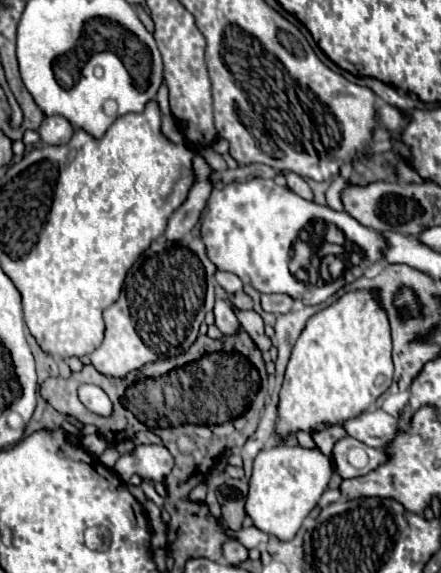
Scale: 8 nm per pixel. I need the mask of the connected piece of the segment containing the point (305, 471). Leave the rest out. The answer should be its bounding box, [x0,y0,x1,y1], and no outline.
[245,445,333,541]

